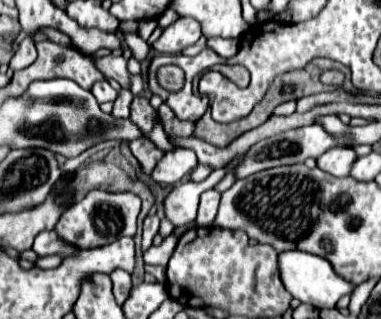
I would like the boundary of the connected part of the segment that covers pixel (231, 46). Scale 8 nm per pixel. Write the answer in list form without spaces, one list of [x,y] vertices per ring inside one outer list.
[[[213,37],[213,39],[207,39],[205,41],[205,49],[211,49],[215,51],[217,55],[221,57],[233,57],[237,53],[237,47],[239,47],[239,41],[233,41],[233,39],[221,39],[221,37]]]

